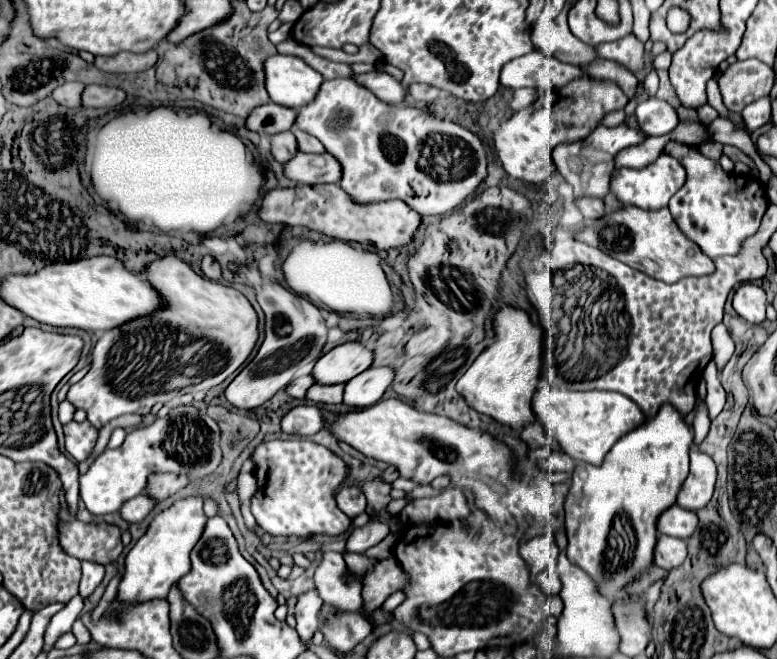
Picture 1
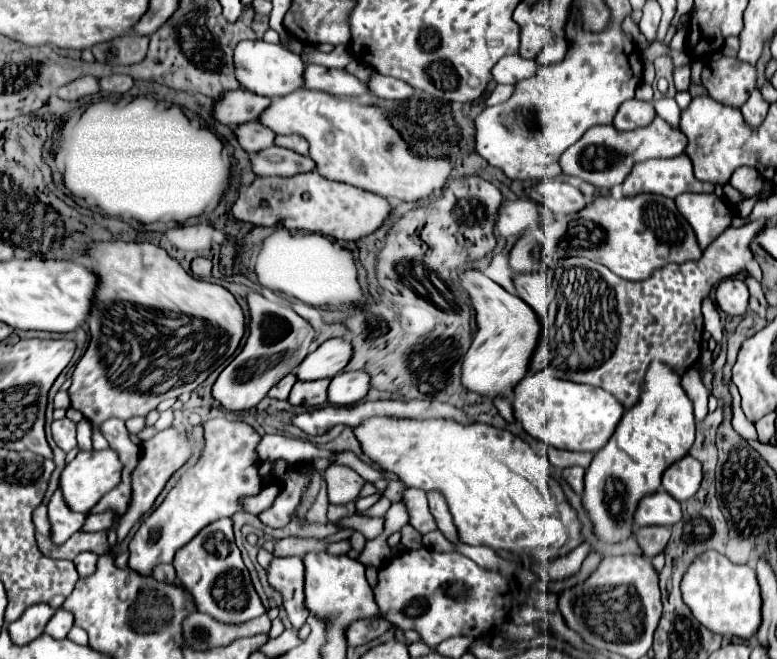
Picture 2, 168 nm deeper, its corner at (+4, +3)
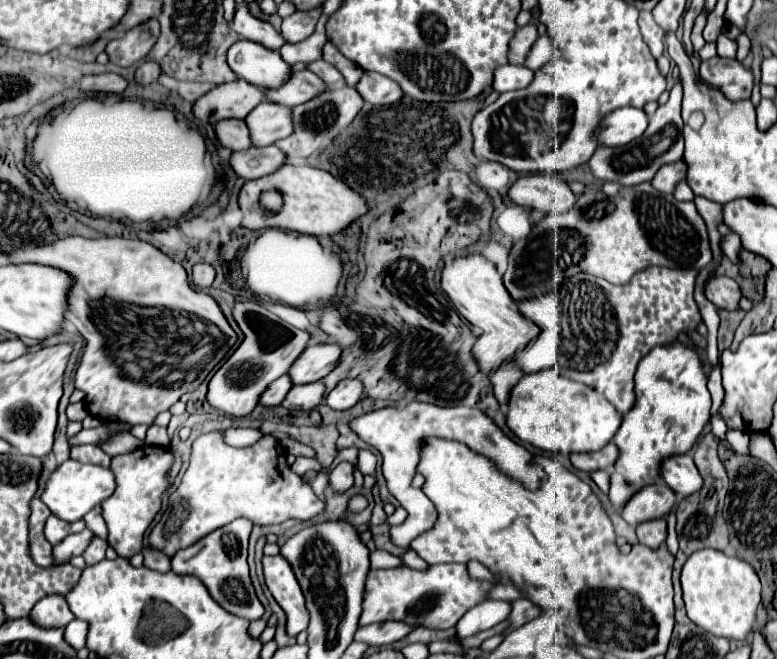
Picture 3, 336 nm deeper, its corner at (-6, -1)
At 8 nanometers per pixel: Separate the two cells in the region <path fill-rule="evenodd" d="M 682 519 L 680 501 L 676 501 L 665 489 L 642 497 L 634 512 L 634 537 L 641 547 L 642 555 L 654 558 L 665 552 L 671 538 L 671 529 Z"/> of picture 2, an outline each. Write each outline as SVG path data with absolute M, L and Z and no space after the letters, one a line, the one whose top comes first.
M665 489L642 497L634 512L634 524L638 528L655 526L672 527L682 519L680 501L676 501Z
M664 526L635 528L634 537L641 547L642 555L654 558L655 555L665 552L665 548L671 538L671 529Z

